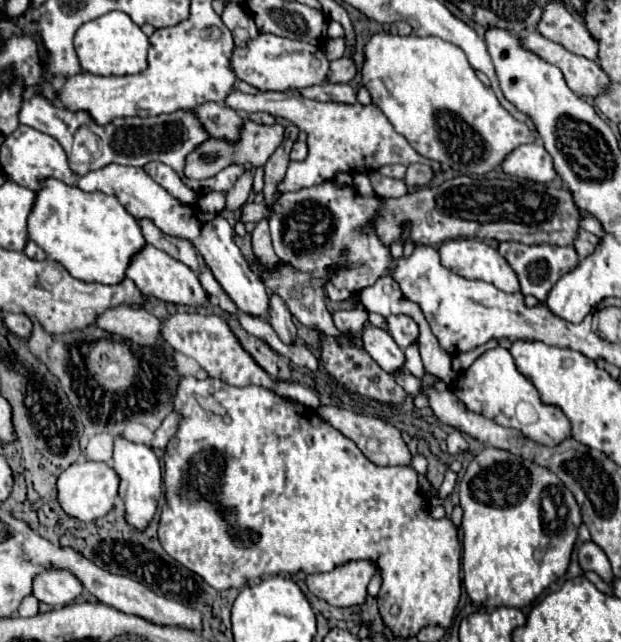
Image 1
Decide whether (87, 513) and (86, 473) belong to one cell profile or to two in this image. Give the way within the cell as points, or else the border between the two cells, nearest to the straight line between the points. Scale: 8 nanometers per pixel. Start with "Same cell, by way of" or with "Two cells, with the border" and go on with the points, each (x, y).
Same cell, by way of (82, 493)

